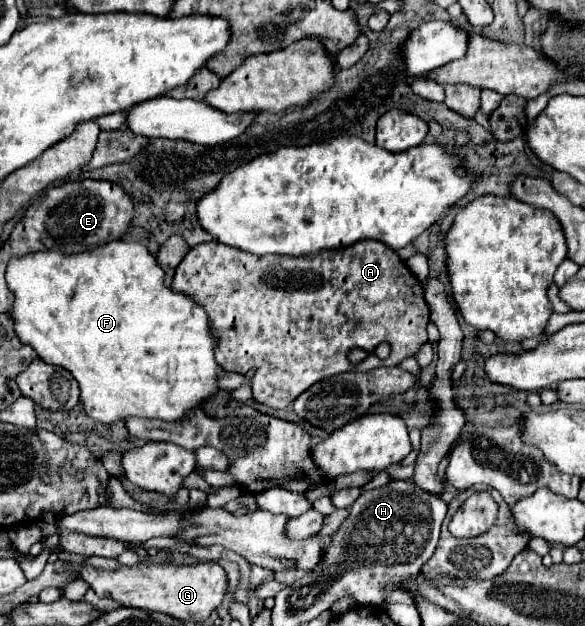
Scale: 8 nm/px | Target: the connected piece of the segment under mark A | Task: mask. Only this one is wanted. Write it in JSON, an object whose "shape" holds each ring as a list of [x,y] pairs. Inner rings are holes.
{"shape":[[[214,240],[212,242],[202,242],[202,244],[196,244],[194,248],[190,248],[188,254],[184,256],[182,264],[178,264],[176,276],[174,276],[170,288],[174,292],[180,292],[180,294],[192,298],[196,304],[200,304],[206,310],[208,320],[210,320],[210,332],[212,332],[214,340],[218,342],[218,348],[214,352],[216,362],[224,370],[238,372],[238,374],[246,374],[248,370],[252,370],[254,372],[254,376],[252,376],[252,400],[260,402],[260,404],[266,404],[274,410],[282,410],[282,408],[290,406],[306,388],[310,388],[312,384],[316,384],[316,382],[320,382],[328,376],[334,376],[338,372],[368,372],[368,370],[374,370],[374,368],[380,368],[380,366],[398,366],[404,358],[414,356],[420,350],[420,346],[426,344],[426,340],[428,340],[426,338],[426,324],[430,320],[430,310],[424,302],[424,288],[422,288],[420,280],[412,276],[412,272],[408,270],[404,260],[396,254],[396,250],[386,248],[386,244],[382,244],[378,240],[360,240],[358,244],[352,244],[352,246],[346,246],[346,248],[322,250],[322,252],[310,254],[310,256],[250,256],[248,252],[230,248],[230,246],[214,242]],[[382,342],[390,344],[390,348],[392,348],[392,352],[386,360],[380,360],[378,356],[374,356],[376,346],[382,344]],[[354,346],[362,348],[368,354],[360,364],[350,364],[348,362],[348,350],[354,348]]]}

